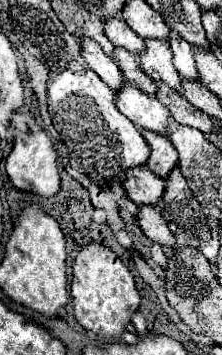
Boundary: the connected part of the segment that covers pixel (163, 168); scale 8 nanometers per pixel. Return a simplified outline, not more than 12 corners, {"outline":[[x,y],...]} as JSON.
{"outline":[[141,128],[151,146],[147,168],[167,174],[179,160],[175,146],[165,136]]}

